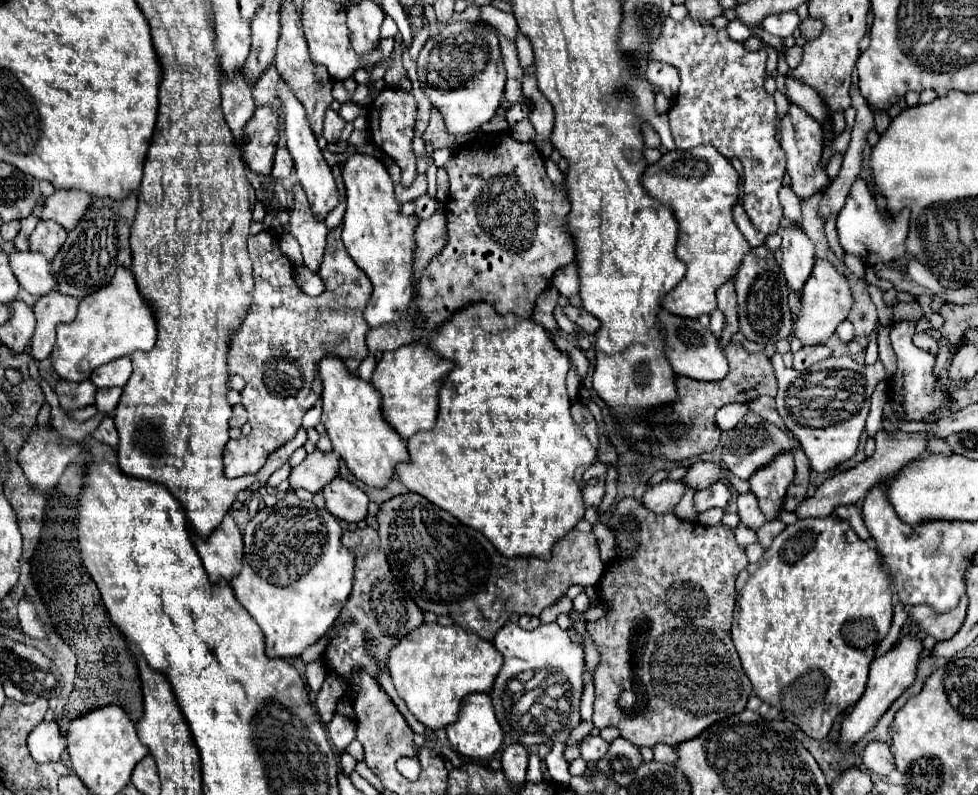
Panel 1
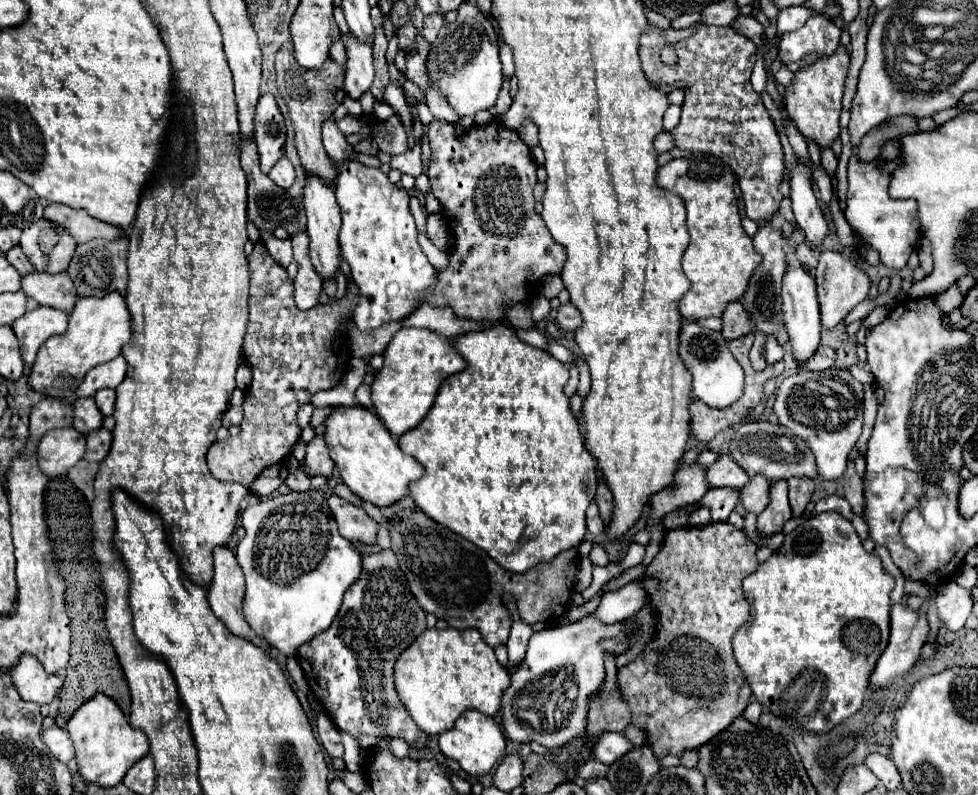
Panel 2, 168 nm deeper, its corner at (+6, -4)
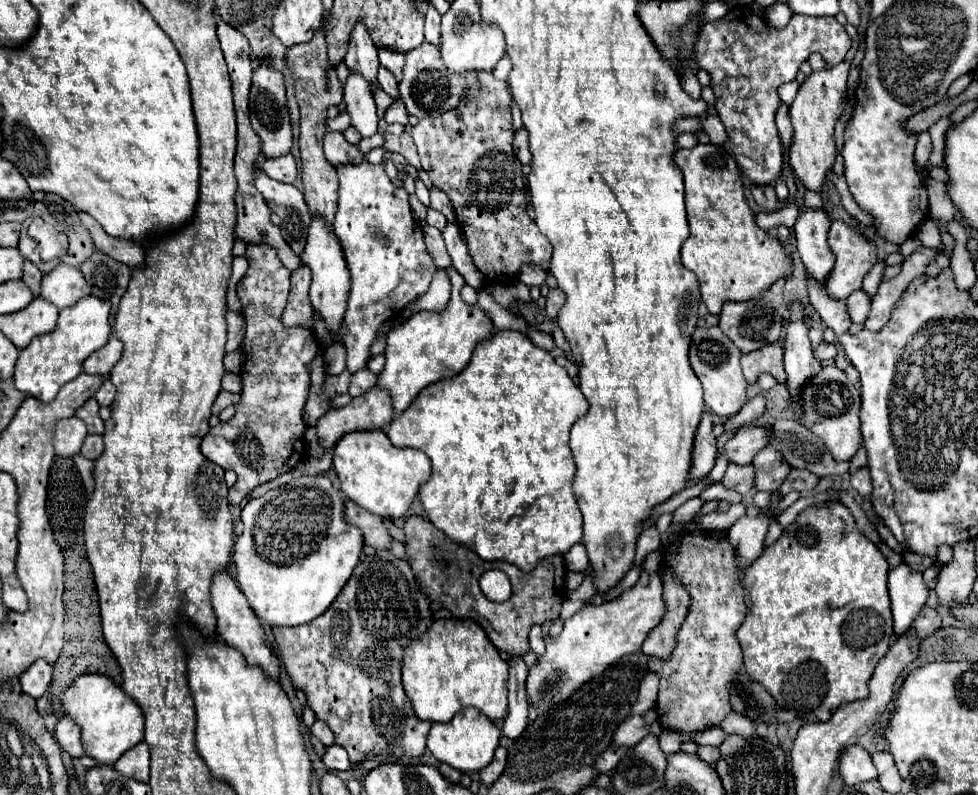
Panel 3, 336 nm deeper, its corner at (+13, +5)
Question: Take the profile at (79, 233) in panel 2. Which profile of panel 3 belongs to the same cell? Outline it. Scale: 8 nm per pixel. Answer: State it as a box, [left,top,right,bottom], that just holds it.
[77,210,143,266]

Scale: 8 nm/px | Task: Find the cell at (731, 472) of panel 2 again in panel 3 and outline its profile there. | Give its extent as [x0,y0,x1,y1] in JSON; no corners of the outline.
[721,428,767,466]

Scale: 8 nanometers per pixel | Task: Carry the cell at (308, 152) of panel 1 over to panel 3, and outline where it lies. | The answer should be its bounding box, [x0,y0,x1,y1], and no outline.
[301,214,349,340]

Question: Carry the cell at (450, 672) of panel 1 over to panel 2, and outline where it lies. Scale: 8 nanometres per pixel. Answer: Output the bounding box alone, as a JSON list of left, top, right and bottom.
[394,629,510,735]

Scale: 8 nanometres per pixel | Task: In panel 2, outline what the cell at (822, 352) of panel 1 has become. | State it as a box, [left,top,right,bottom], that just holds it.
[804,347,836,371]

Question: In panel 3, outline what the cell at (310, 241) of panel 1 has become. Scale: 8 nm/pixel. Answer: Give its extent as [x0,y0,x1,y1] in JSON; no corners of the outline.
[283,264,313,330]

